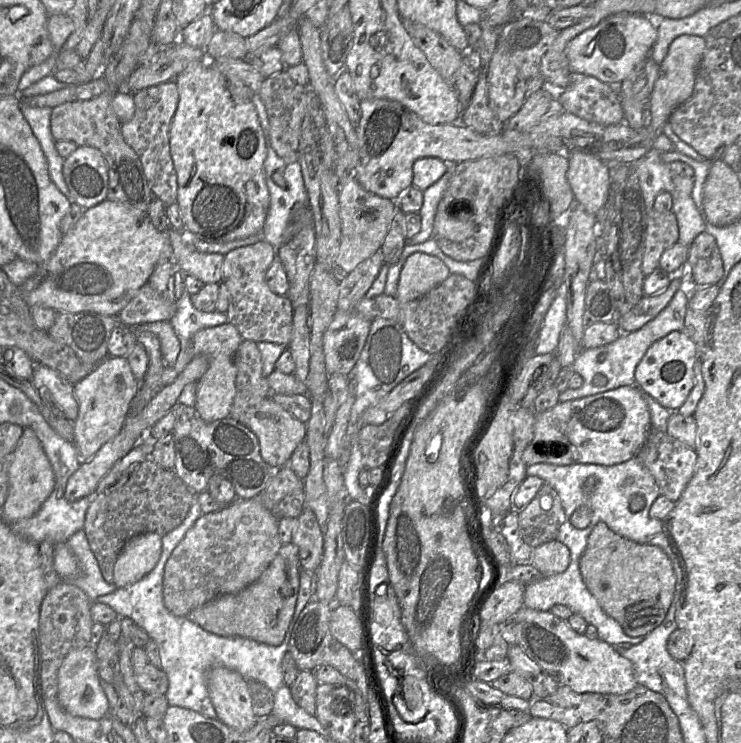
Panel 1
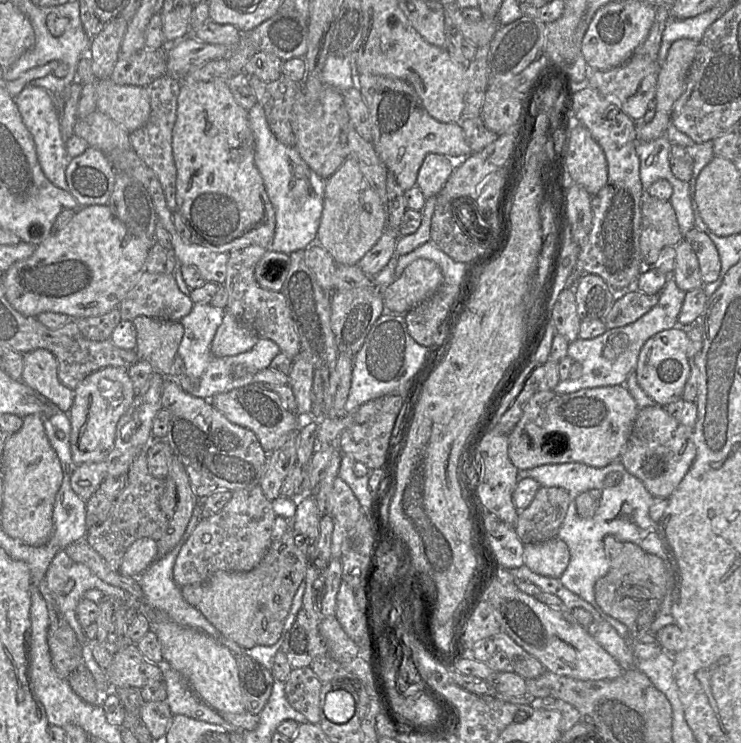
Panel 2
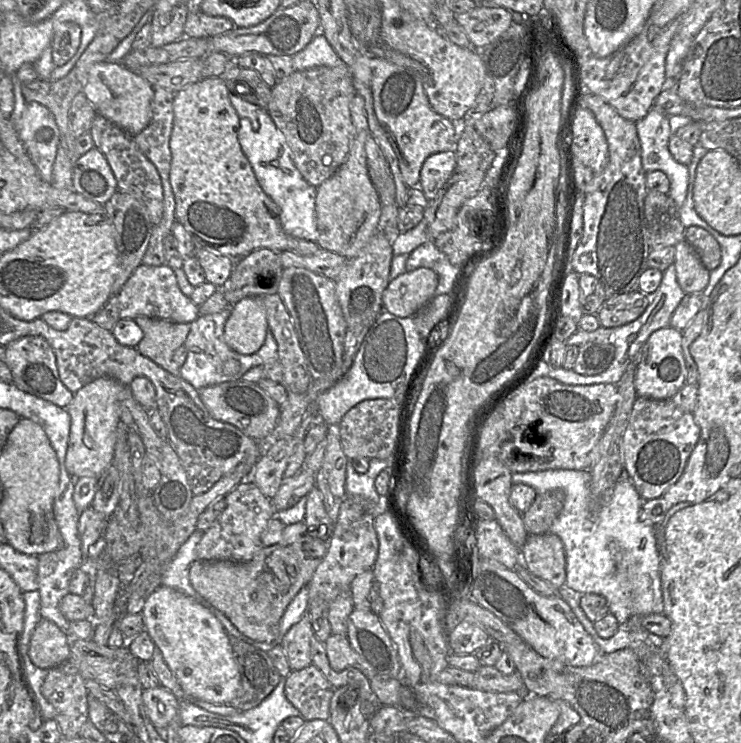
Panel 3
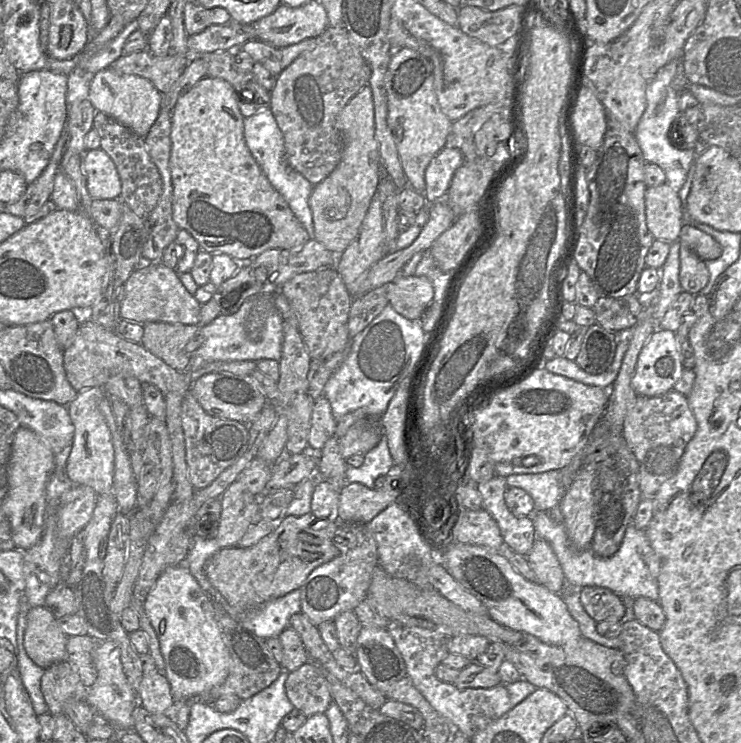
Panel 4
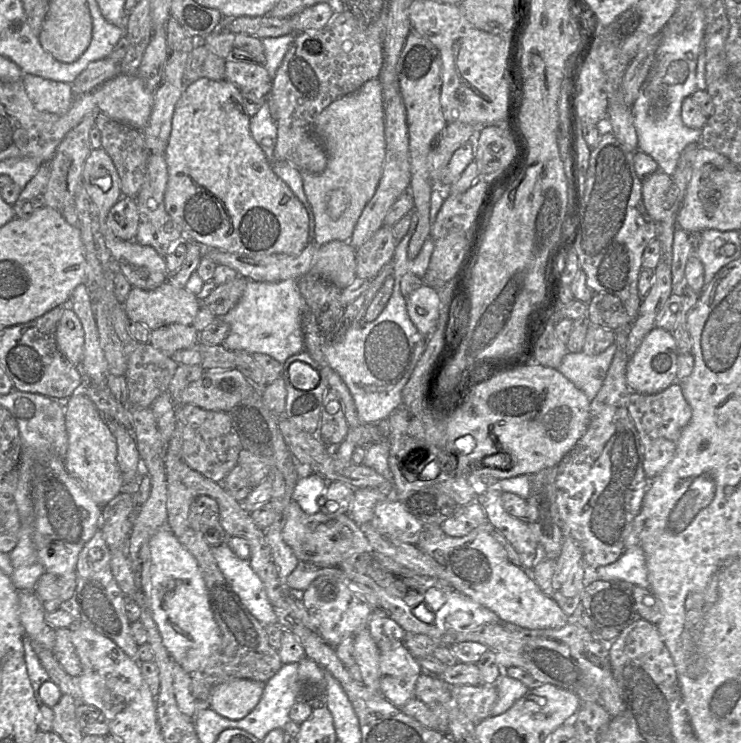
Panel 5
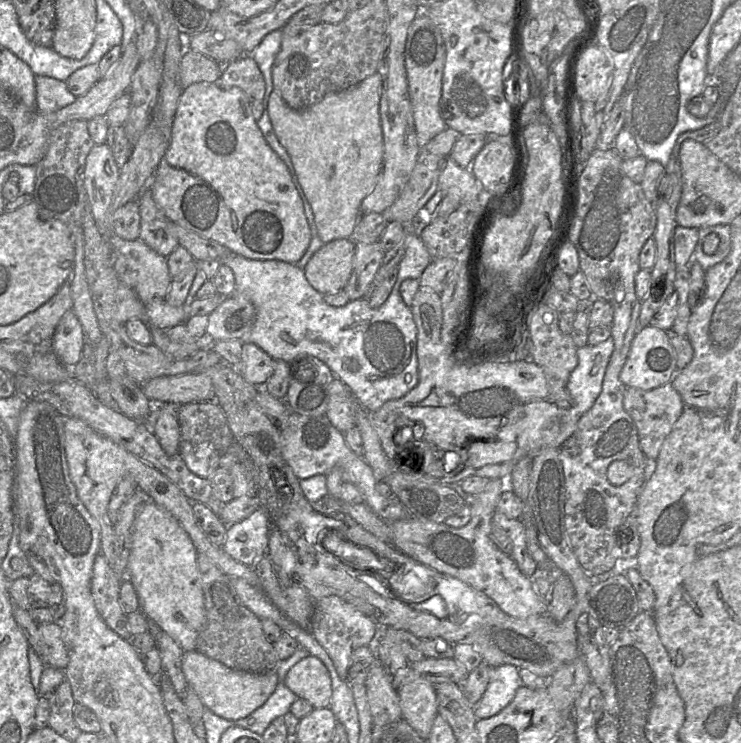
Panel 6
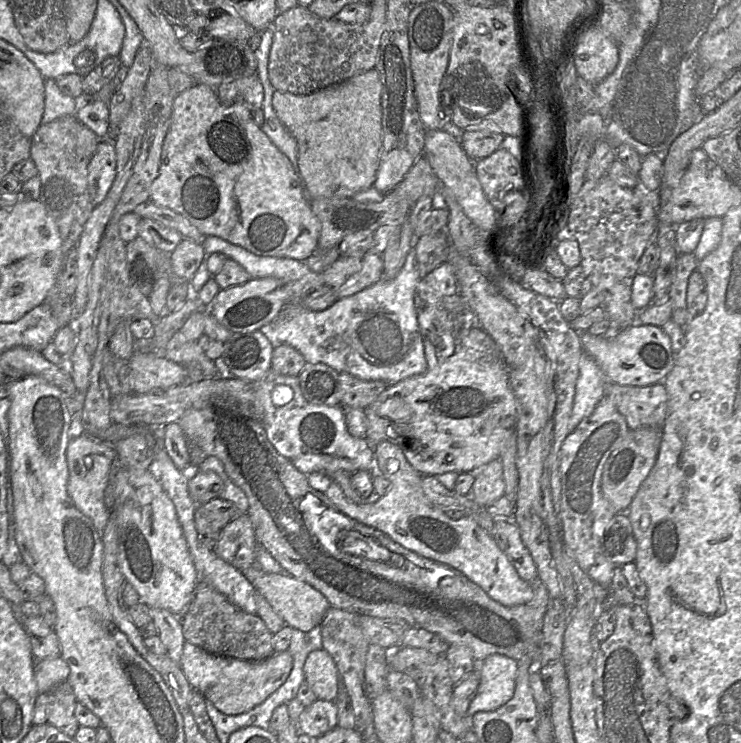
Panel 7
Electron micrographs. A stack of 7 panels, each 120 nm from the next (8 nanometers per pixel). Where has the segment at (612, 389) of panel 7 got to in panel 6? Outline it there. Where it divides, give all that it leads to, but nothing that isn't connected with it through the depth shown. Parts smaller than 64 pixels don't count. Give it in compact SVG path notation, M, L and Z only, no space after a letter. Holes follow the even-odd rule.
M671 382L651 390L626 387L623 406L637 427L641 450L648 461L654 463L665 439L683 412L683 401L680 394Z

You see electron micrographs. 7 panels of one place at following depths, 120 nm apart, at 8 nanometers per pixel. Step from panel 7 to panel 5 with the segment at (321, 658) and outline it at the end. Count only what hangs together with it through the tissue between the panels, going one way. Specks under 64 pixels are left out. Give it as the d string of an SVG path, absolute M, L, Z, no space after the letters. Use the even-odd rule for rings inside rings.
M305 657L298 665L297 682L299 687L299 701L322 701L325 696L326 681L324 669L316 662Z

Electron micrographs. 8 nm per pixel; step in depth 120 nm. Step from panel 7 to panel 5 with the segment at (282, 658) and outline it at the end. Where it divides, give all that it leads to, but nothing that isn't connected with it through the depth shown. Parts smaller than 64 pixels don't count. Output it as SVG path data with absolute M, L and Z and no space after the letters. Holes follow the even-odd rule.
M235 679L214 687L210 708L217 714L240 720L247 716L259 703L265 683L248 679Z

